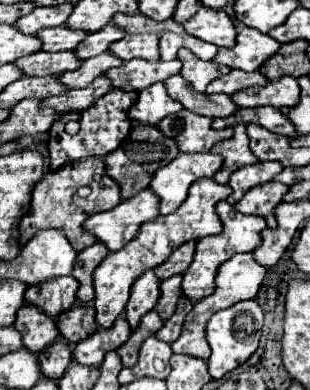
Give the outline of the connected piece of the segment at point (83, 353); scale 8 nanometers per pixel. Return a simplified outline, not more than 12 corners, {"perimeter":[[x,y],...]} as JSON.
{"perimeter":[[118,317],[110,329],[100,327],[74,347],[74,359],[100,367],[104,355],[130,335]]}

